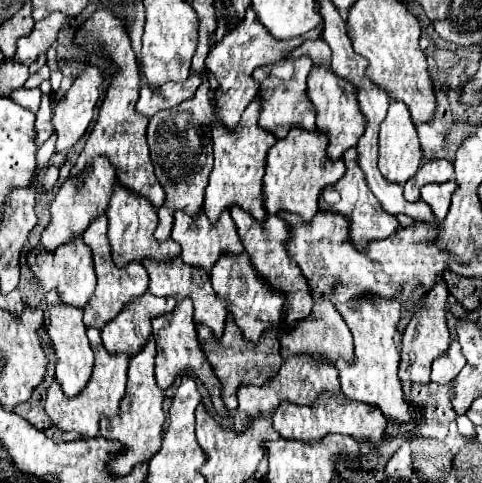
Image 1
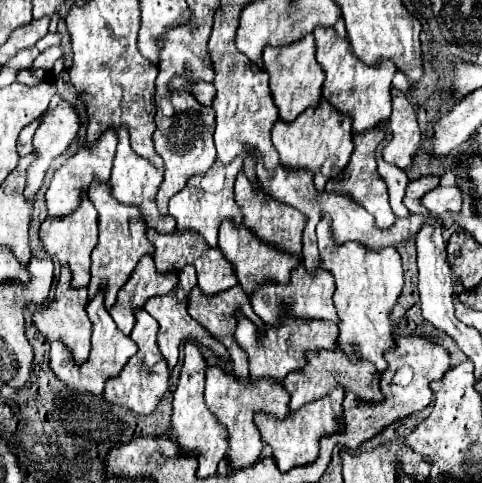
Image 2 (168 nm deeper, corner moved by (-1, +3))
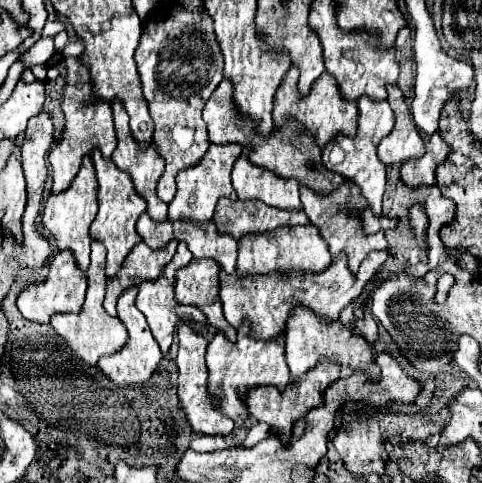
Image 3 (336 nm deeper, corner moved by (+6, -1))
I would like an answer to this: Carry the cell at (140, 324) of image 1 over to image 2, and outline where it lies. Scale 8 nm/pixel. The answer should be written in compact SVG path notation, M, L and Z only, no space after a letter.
M144 256L136 266L136 270L132 272L128 284L120 288L120 296L110 310L110 316L120 328L120 332L130 336L136 324L136 316L134 316L136 308L142 308L152 296L162 296L172 292L176 284L178 284L176 274L160 274L154 266L152 256Z

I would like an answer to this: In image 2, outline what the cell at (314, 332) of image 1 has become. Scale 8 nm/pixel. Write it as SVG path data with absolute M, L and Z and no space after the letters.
M300 264L292 270L292 280L286 286L278 286L278 284L262 284L252 296L252 308L254 312L268 324L274 328L280 328L282 318L296 318L296 320L326 320L332 324L338 324L340 318L336 318L336 306L332 302L332 294L334 294L334 280L328 272L324 272L322 268L316 270L316 276L308 276L306 268Z

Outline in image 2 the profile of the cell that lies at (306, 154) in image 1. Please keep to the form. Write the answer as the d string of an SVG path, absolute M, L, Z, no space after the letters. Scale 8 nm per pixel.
M324 100L318 108L308 108L308 112L302 112L292 124L278 120L278 124L272 128L272 144L280 156L280 164L288 170L310 170L314 174L314 188L324 192L326 182L338 176L352 156L354 144L350 124L352 122L348 116L342 116Z

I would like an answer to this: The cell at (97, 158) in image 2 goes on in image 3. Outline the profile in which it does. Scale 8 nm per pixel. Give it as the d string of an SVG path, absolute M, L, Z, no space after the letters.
M67 58L67 82L63 88L61 110L65 114L65 130L49 152L49 162L53 166L53 192L69 188L81 168L83 156L89 154L93 148L101 148L103 156L109 158L117 146L111 104L93 96L93 84L89 84L89 70L81 68L79 58Z

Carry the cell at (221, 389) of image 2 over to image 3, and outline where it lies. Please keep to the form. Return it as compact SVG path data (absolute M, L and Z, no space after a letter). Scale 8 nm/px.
M241 324L241 330L237 330L237 342L229 342L223 332L217 332L207 346L207 368L209 368L209 388L213 394L219 396L221 410L237 424L241 424L245 404L239 400L237 390L249 390L257 384L271 384L277 388L285 388L289 384L289 366L285 360L285 336L281 336L281 340L253 340L249 336L249 324Z

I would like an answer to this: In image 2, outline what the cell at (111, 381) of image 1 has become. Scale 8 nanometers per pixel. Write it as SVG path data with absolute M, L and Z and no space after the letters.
M98 294L86 308L88 312L88 318L92 320L92 350L90 350L90 358L82 364L82 366L76 366L70 352L66 350L64 344L58 344L58 342L52 342L52 352L50 352L50 370L54 372L54 376L64 382L68 388L72 388L74 392L80 392L80 394L92 394L92 396L100 396L102 390L104 390L104 384L108 378L114 378L120 374L120 370L124 368L124 364L128 362L130 356L136 354L136 344L132 342L130 336L124 336L114 320L110 318L110 314L106 312L104 308L104 296Z

